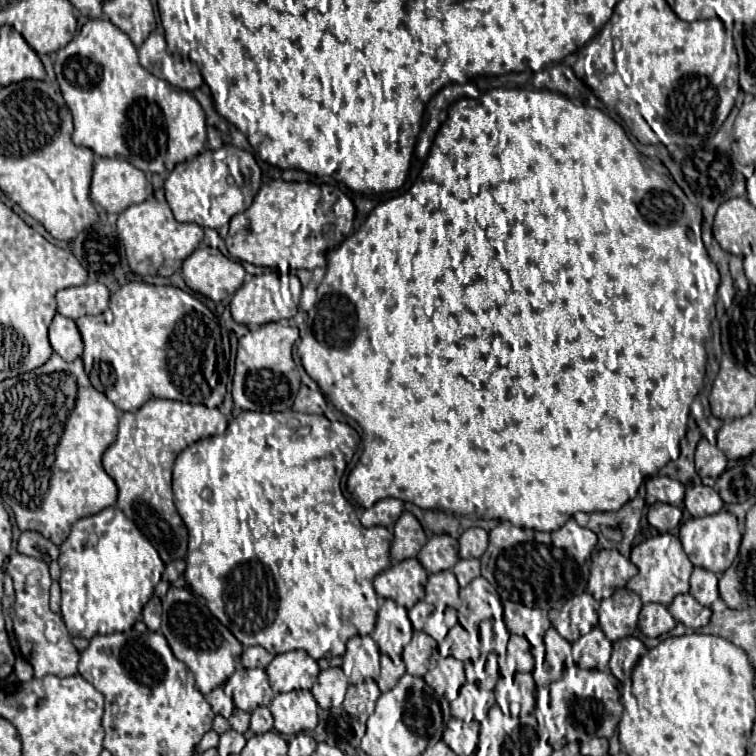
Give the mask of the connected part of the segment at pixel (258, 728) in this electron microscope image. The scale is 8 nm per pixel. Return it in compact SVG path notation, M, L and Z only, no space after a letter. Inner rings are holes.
M257 707L251 713L251 731L253 733L267 733L273 729L273 717L269 707Z

